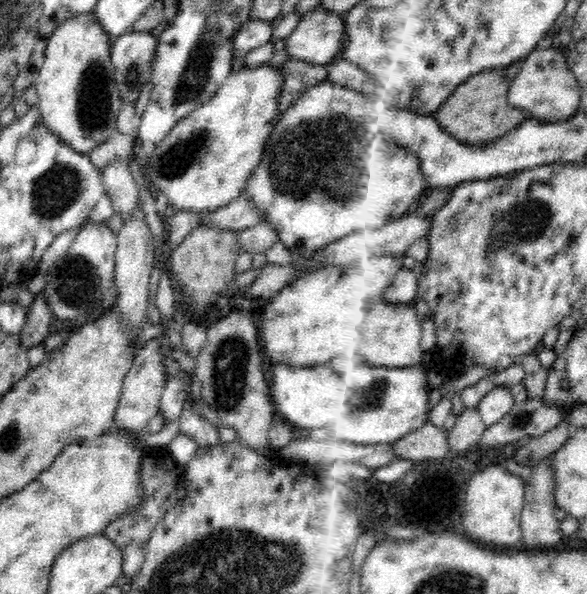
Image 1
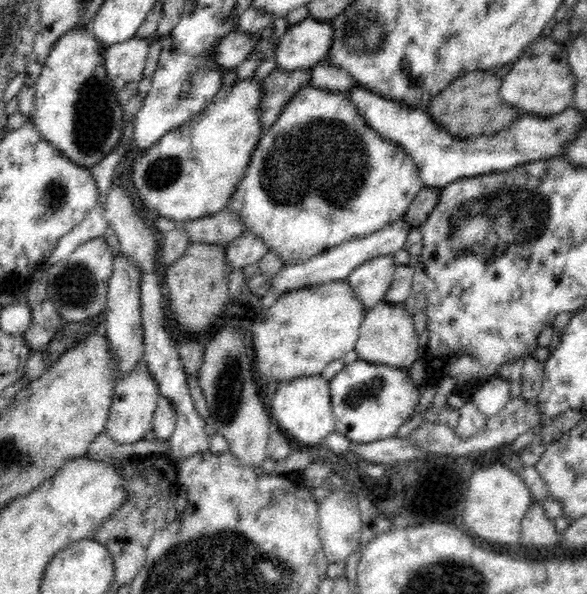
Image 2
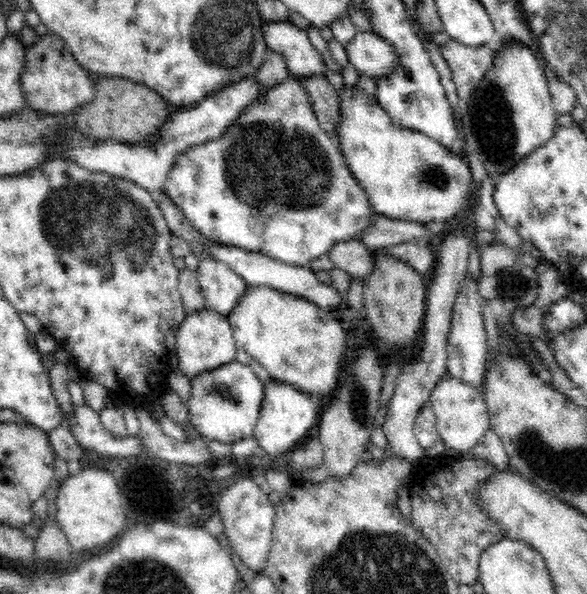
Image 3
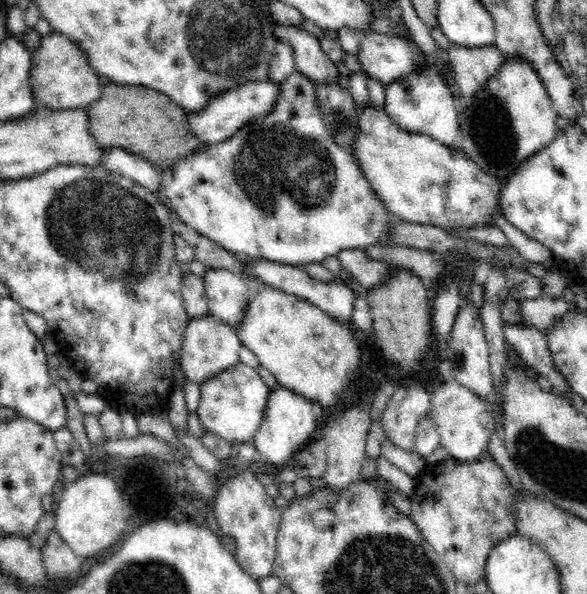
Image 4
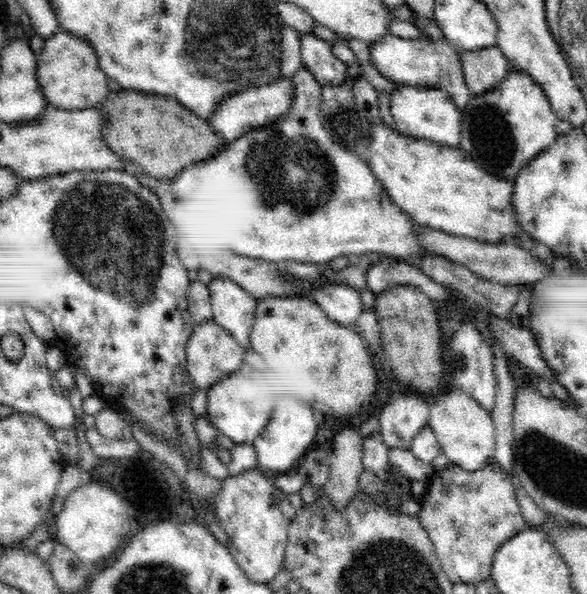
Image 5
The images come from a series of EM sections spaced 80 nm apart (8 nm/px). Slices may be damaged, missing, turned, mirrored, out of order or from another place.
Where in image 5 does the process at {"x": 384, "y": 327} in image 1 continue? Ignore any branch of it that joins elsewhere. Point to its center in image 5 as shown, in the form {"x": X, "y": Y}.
{"x": 212, "y": 354}

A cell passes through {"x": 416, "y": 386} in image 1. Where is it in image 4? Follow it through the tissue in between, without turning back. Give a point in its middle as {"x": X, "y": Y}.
{"x": 233, "y": 405}

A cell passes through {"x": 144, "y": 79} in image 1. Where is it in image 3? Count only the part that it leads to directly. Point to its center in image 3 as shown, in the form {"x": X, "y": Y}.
{"x": 469, "y": 65}

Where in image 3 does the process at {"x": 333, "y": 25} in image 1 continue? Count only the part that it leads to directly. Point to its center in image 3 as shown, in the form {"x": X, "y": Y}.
{"x": 303, "y": 59}

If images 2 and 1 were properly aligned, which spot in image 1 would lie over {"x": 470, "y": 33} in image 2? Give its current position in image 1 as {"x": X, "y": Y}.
{"x": 469, "y": 39}

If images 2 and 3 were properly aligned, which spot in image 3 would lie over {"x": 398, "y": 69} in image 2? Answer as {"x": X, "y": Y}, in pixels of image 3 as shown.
{"x": 188, "y": 69}

